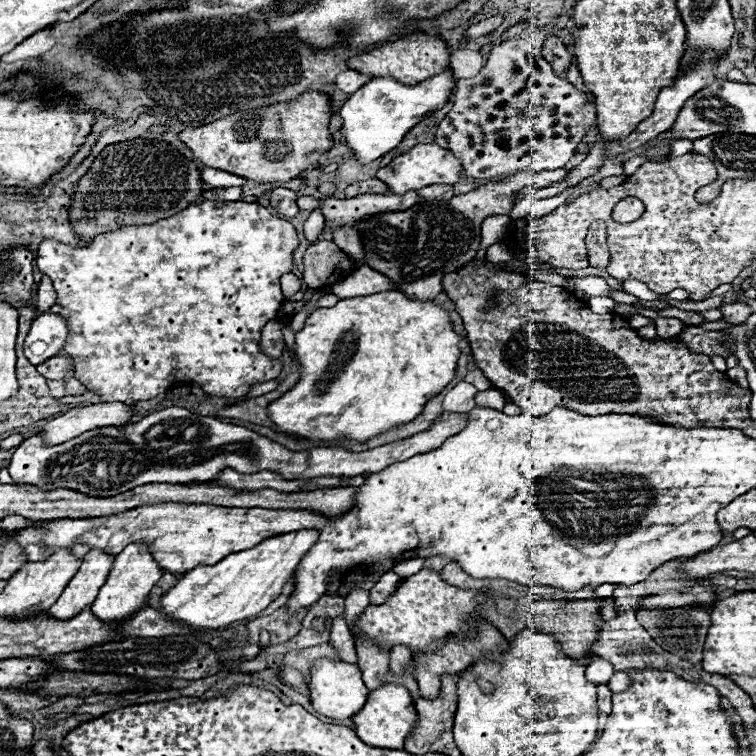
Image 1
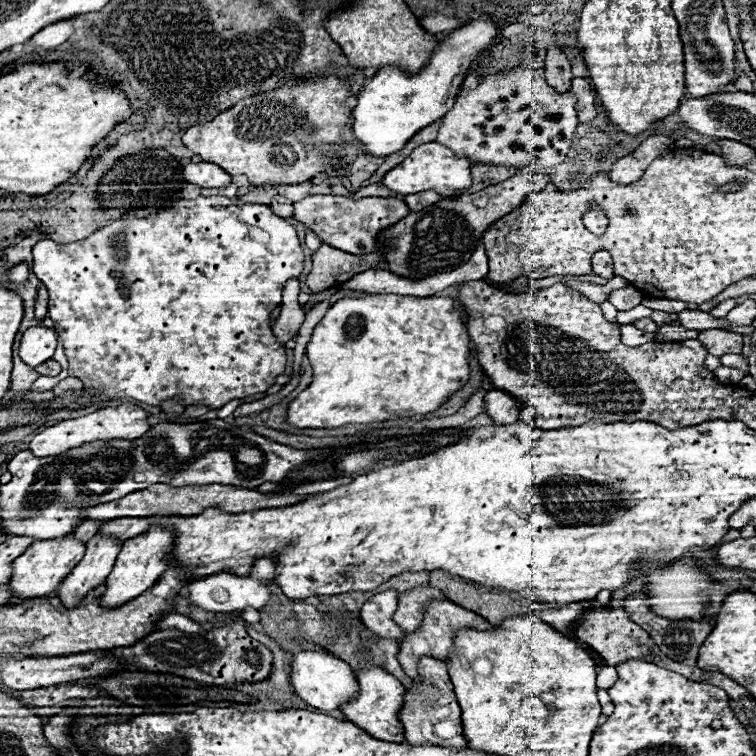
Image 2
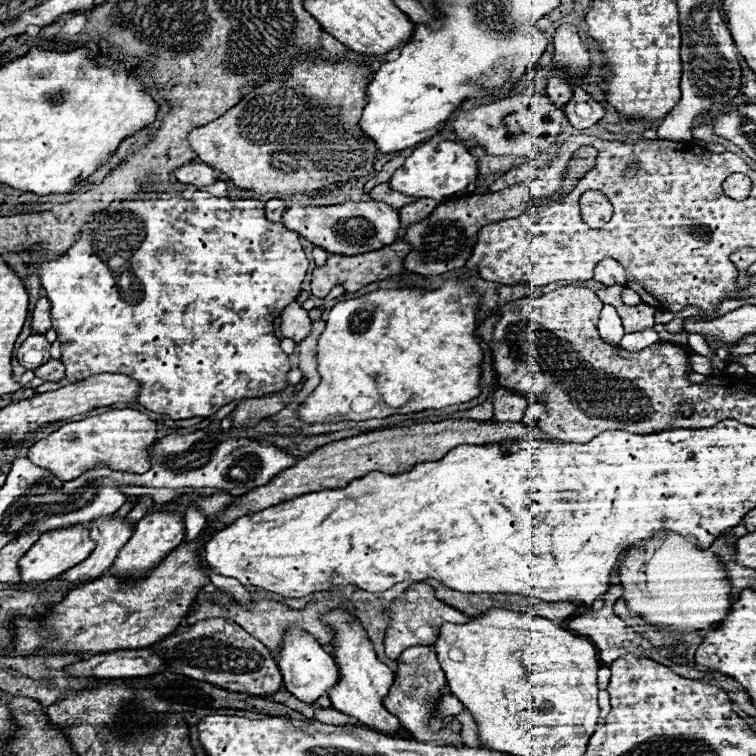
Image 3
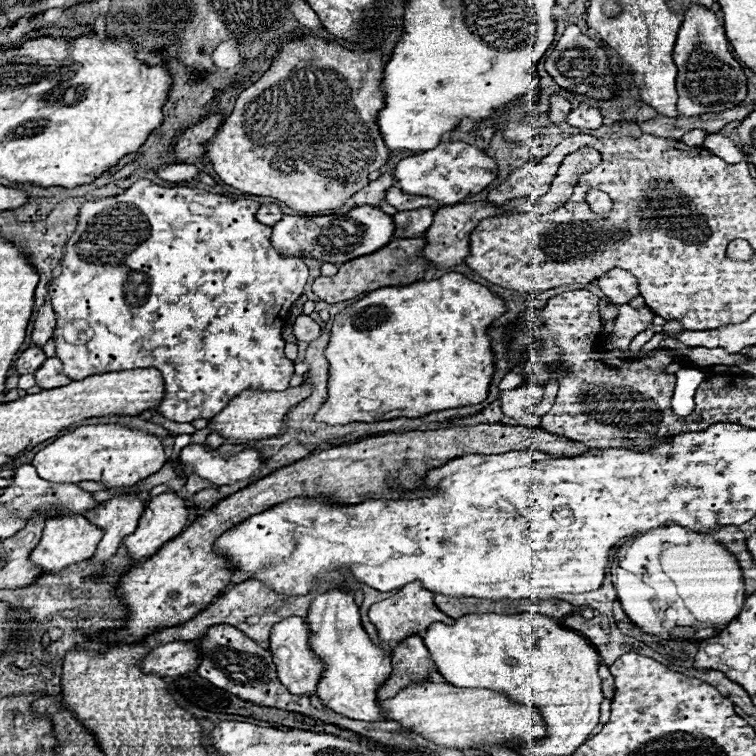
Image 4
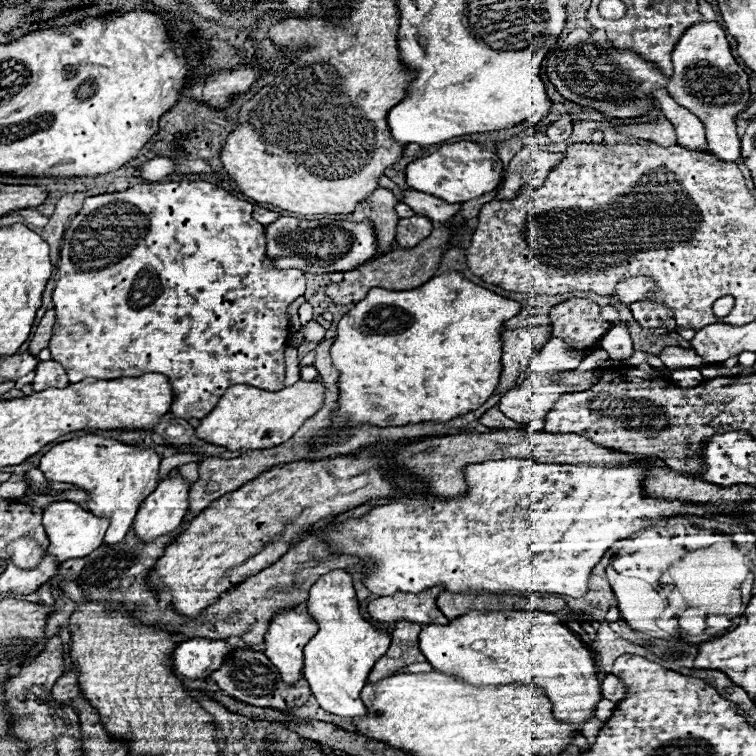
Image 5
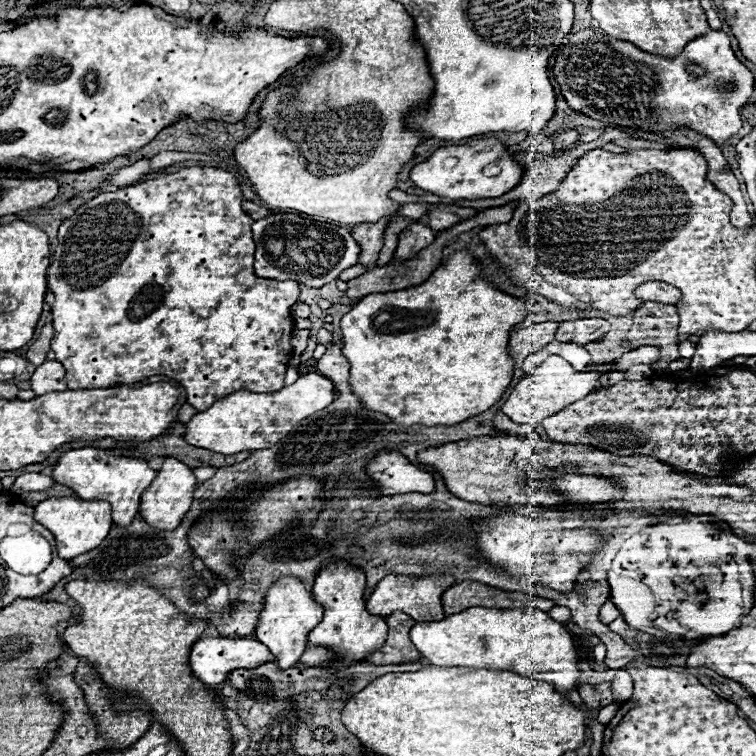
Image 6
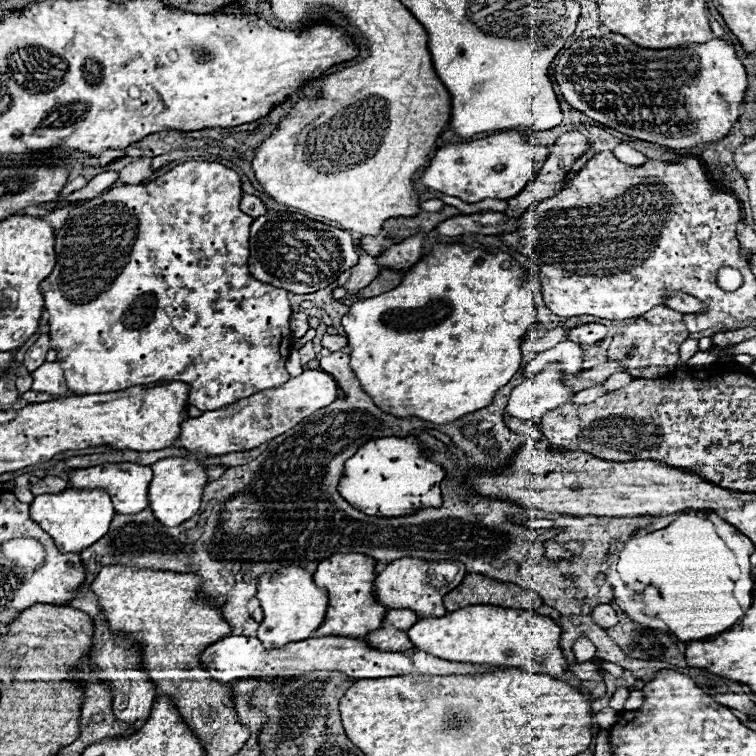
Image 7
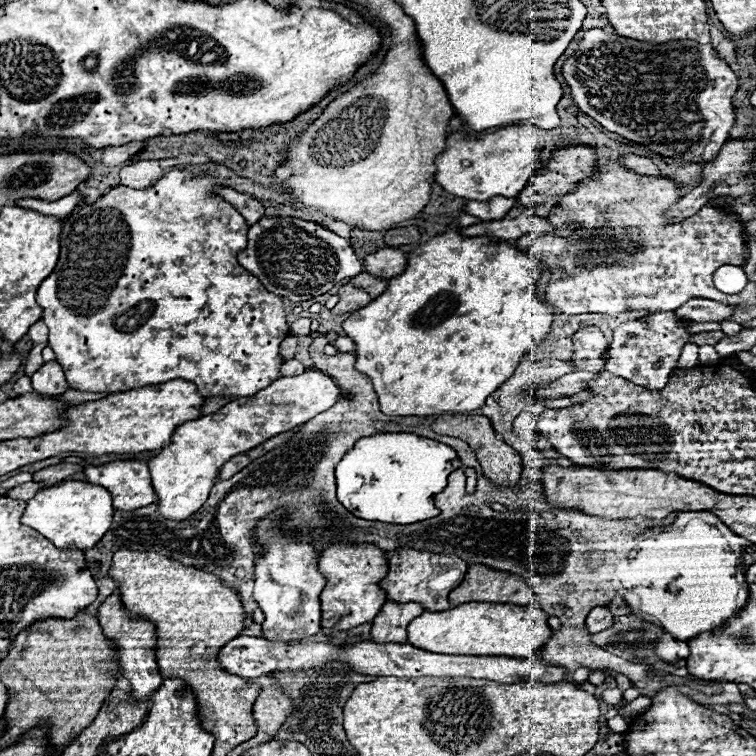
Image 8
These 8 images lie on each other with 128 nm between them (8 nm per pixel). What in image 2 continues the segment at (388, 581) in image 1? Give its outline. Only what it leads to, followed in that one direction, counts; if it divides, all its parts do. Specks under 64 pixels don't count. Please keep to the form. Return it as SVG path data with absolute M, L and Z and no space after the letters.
M388 590L382 594L372 596L364 606L362 606L362 622L366 624L368 630L376 632L378 636L384 638L392 638L392 640L400 640L400 636L404 634L402 628L392 620L394 612L396 612L396 592Z

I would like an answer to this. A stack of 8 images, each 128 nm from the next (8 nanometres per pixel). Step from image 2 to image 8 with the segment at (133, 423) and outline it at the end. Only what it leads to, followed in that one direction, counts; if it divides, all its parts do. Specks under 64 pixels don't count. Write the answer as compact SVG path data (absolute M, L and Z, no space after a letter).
M116 460L104 466L90 466L84 470L90 484L102 486L112 494L116 510L136 510L158 500L146 462Z

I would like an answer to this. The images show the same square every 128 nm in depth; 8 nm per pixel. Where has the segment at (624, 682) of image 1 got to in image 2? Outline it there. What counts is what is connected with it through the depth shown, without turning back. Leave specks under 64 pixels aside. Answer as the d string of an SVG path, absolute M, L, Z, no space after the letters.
M604 666L604 668L600 670L600 674L598 674L598 682L596 682L596 686L608 690L616 680L618 680L618 676L616 676L616 668L614 668L614 666Z

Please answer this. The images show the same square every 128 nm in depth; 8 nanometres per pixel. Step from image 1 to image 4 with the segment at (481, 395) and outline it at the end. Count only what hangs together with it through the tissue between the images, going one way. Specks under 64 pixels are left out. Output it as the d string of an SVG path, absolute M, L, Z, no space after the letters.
M526 382L516 390L502 390L500 392L500 402L502 402L502 412L508 418L520 420L524 414L532 412L534 406L538 406L544 398L544 386Z

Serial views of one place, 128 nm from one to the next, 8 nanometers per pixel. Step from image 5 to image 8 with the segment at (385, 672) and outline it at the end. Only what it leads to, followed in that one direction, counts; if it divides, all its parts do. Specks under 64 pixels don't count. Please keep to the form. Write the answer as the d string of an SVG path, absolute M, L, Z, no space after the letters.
M386 602L372 622L372 640L374 642L406 642L406 626L410 620L424 612L422 604L392 604Z

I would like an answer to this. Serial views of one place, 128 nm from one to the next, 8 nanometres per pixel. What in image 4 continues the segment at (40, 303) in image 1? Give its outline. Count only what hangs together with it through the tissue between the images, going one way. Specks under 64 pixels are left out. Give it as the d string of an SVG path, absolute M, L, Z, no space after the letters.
M46 302L40 310L38 310L38 318L34 322L34 330L32 330L32 344L34 346L44 346L56 328L56 316L54 310L50 306L50 302Z

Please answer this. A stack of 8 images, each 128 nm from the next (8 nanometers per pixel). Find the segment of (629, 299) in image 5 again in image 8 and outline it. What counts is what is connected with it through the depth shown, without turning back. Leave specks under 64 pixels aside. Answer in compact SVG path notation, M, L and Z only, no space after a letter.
M692 298L676 310L680 318L692 320L692 322L722 322L732 318L734 312L736 310L728 308L728 304L716 304L712 300L700 300L700 298Z

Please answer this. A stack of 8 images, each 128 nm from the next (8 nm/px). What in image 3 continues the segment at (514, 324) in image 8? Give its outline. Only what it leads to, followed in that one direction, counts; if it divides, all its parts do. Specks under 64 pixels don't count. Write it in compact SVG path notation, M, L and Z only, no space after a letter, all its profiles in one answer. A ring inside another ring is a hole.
M450 278L446 280L440 288L436 290L422 290L422 288L390 288L390 290L376 290L372 294L364 294L360 298L354 298L354 300L346 300L346 302L340 302L336 304L330 314L328 314L328 320L326 320L326 330L322 332L320 340L318 340L318 372L322 376L318 388L306 398L306 402L298 408L298 416L300 420L304 420L306 424L328 424L328 422L344 422L344 420L370 420L370 418L388 418L392 414L412 414L412 412L422 412L422 410L438 410L438 408L446 408L446 406L452 406L452 404L462 404L462 402L468 402L472 398L476 398L480 394L480 376L482 376L482 358L484 358L484 352L478 344L478 336L474 334L476 326L478 326L478 320L476 320L476 312L478 312L478 306L480 306L480 296L478 292L468 284L468 282L462 282L462 280L456 280L456 278ZM356 398L370 398L374 402L374 406L368 410L368 412L354 412L352 410L352 400Z

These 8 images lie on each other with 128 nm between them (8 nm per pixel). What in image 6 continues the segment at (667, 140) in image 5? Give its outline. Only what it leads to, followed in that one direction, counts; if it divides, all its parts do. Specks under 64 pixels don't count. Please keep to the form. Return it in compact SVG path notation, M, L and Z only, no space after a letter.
M606 128L598 140L588 142L588 144L580 144L580 146L576 146L576 148L572 148L572 150L568 150L566 154L556 156L556 158L554 158L554 156L546 156L546 158L544 158L544 154L536 154L536 152L526 152L526 154L522 154L522 156L516 156L516 158L526 166L526 176L524 176L522 184L518 184L510 194L504 194L504 196L500 196L500 198L494 198L494 200L492 200L492 198L488 198L488 200L486 200L486 198L484 198L484 200L460 200L456 202L456 206L486 210L486 208L504 206L504 204L508 204L508 202L512 202L512 200L530 200L530 198L542 198L542 196L546 196L546 194L552 194L552 192L560 186L560 182L568 176L568 172L572 170L572 166L578 162L580 156L584 156L584 154L590 152L590 150L602 148L606 142L612 142L612 140L616 140L616 138L628 138L628 134L624 134L624 132L616 130L616 128Z

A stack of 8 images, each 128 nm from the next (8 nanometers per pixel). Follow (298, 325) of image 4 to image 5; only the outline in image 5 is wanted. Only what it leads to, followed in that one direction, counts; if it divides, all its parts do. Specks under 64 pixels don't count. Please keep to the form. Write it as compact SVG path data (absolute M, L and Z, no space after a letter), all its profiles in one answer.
M314 320L304 326L304 338L308 342L320 342L320 340L324 340L324 334L326 334L326 330L318 322L314 322Z

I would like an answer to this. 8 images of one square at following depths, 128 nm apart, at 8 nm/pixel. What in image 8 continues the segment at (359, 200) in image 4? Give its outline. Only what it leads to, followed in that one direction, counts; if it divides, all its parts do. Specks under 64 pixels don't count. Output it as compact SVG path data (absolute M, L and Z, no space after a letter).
M352 284L342 286L342 288L340 288L340 292L338 292L338 296L340 296L340 302L330 310L330 312L332 312L332 316L342 316L342 314L356 312L358 308L368 306L368 302L372 302L372 298L370 298L366 292L362 292L362 290L358 290L358 288L354 288Z

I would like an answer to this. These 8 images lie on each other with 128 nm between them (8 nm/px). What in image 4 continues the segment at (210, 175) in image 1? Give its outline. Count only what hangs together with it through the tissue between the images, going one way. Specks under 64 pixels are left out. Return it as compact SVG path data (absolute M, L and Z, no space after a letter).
M172 162L172 164L162 164L162 166L158 166L154 172L156 172L156 176L162 178L162 180L168 180L168 182L182 182L182 180L196 178L196 176L198 176L198 166Z

